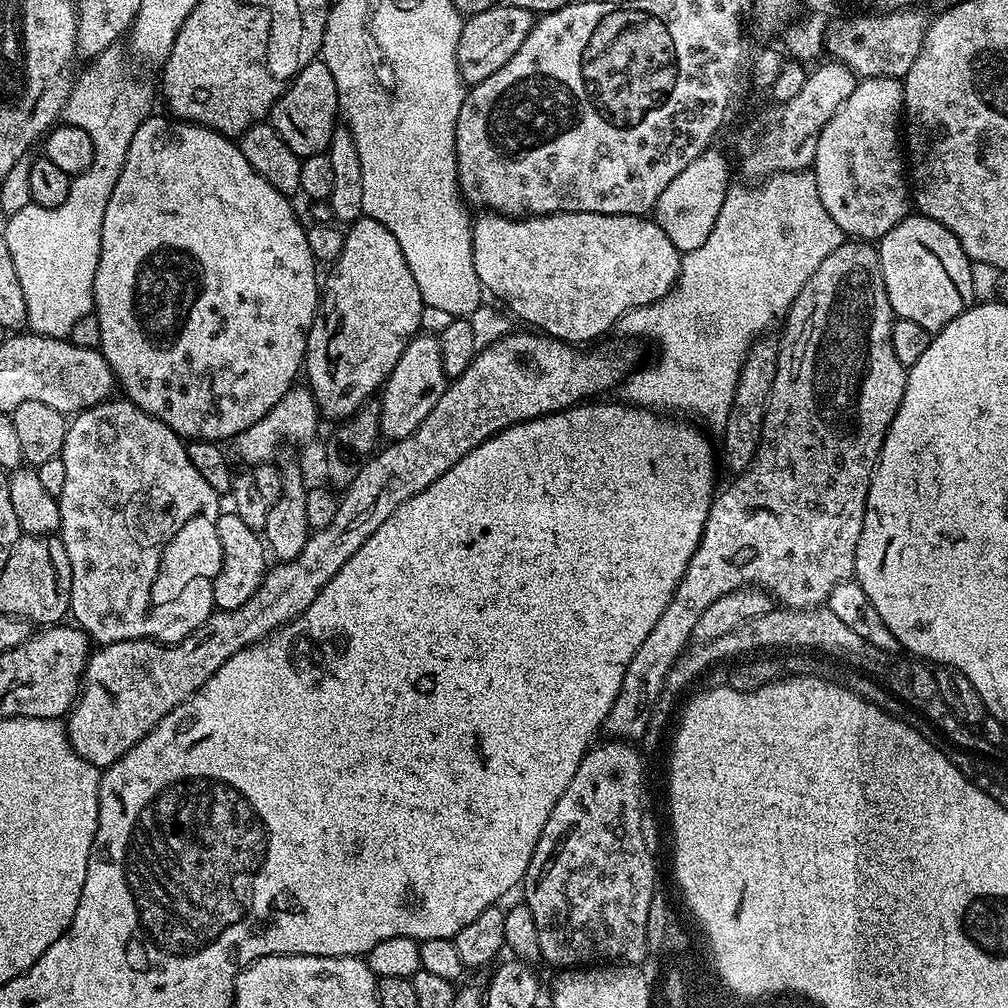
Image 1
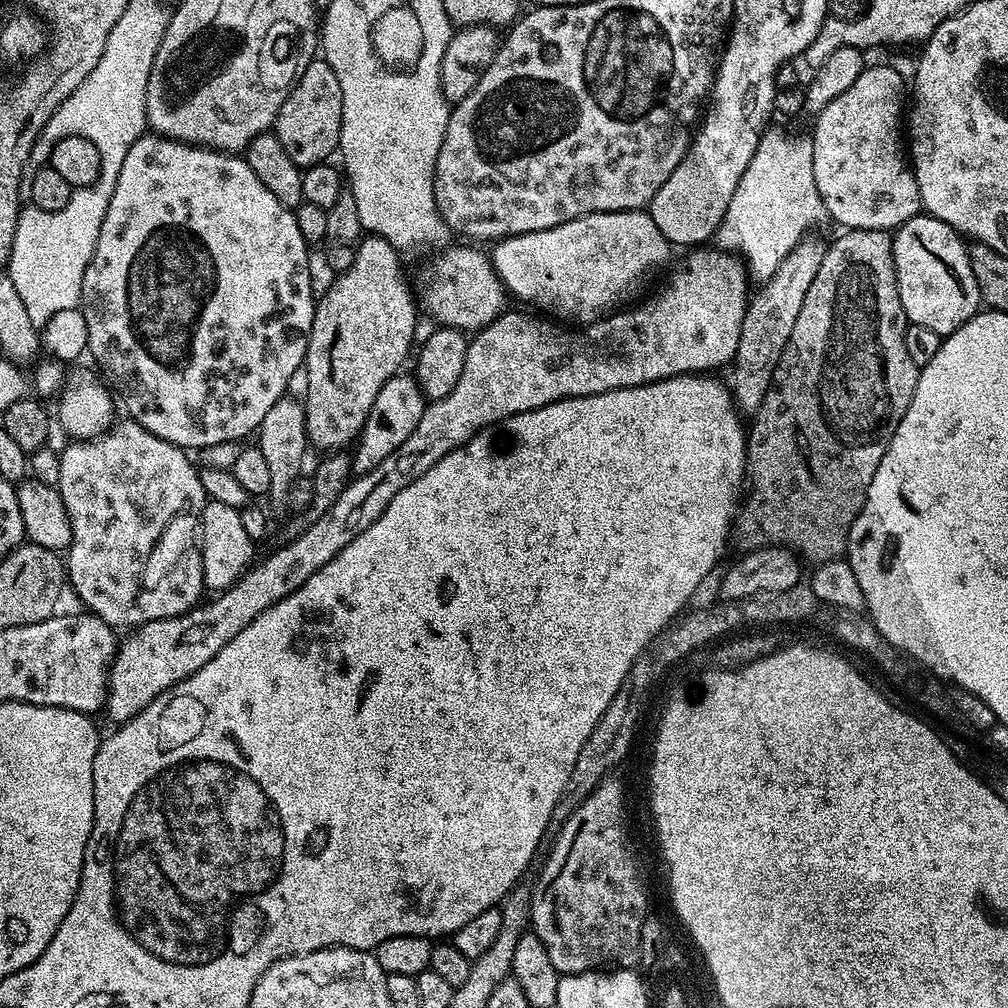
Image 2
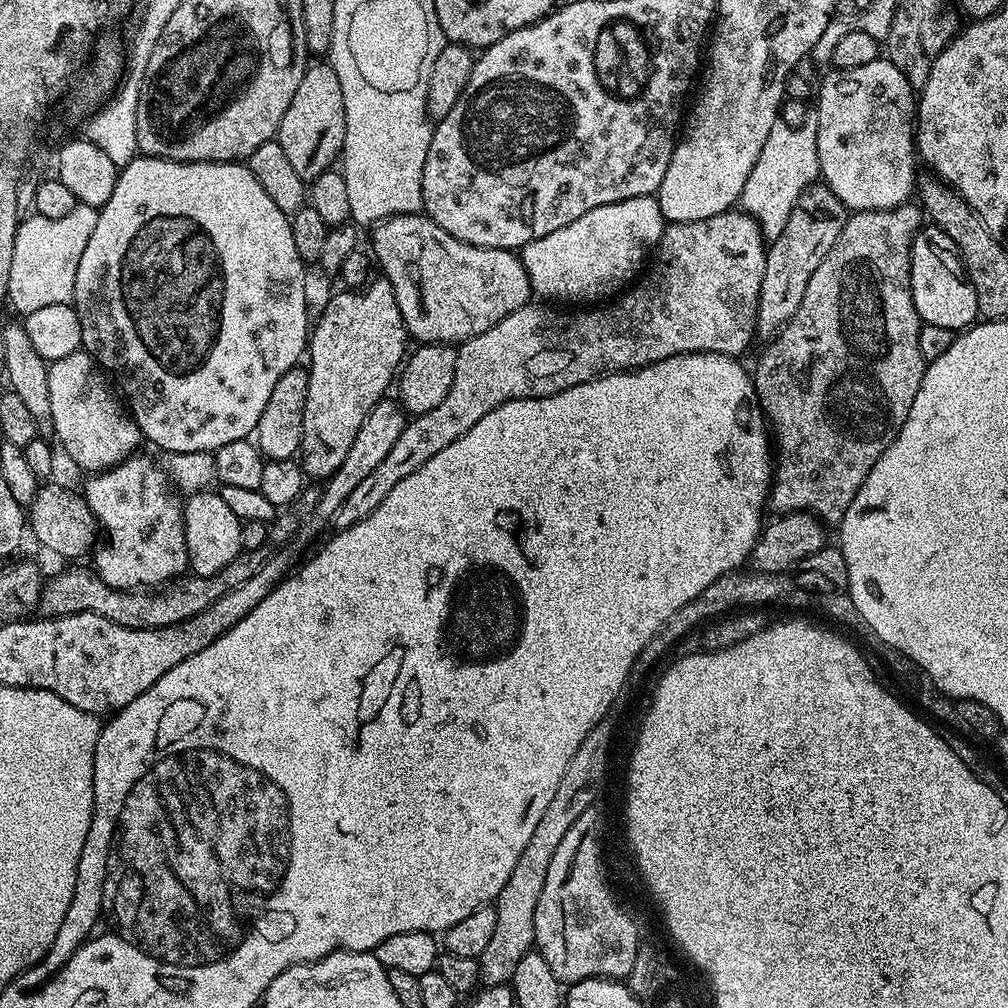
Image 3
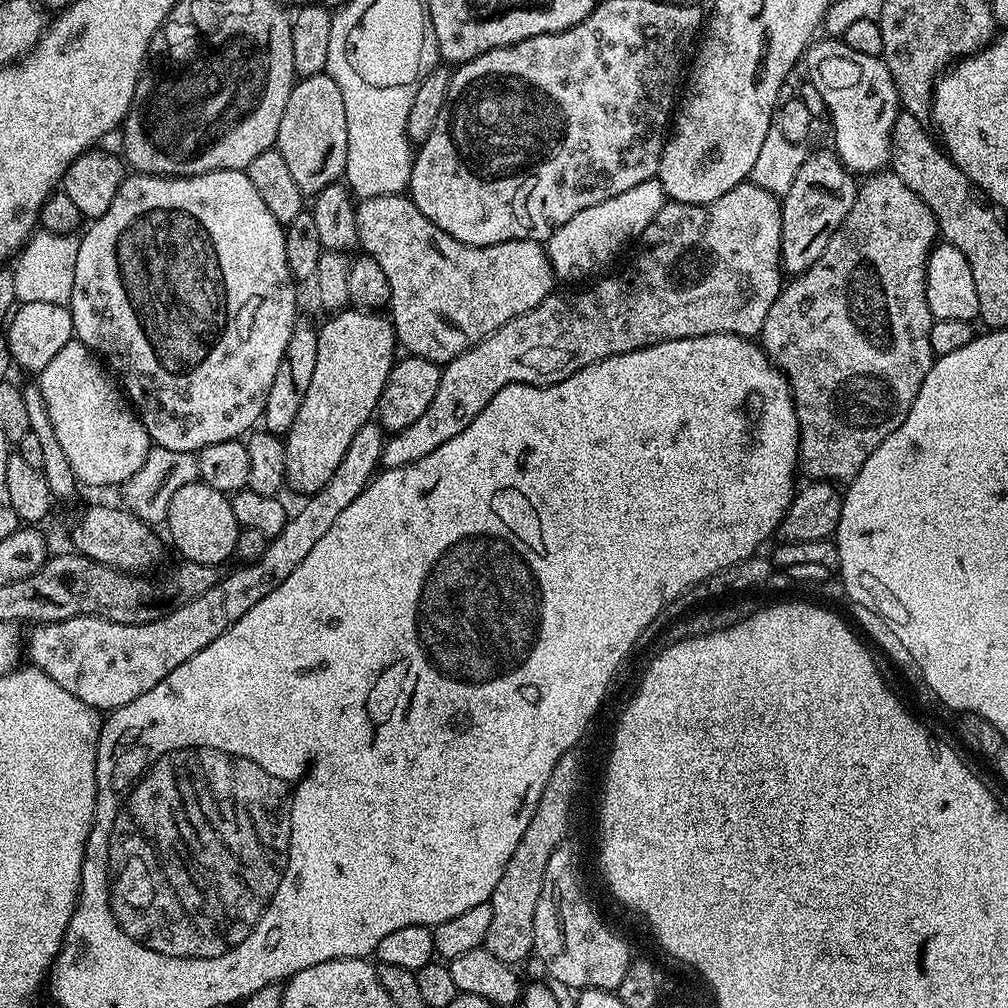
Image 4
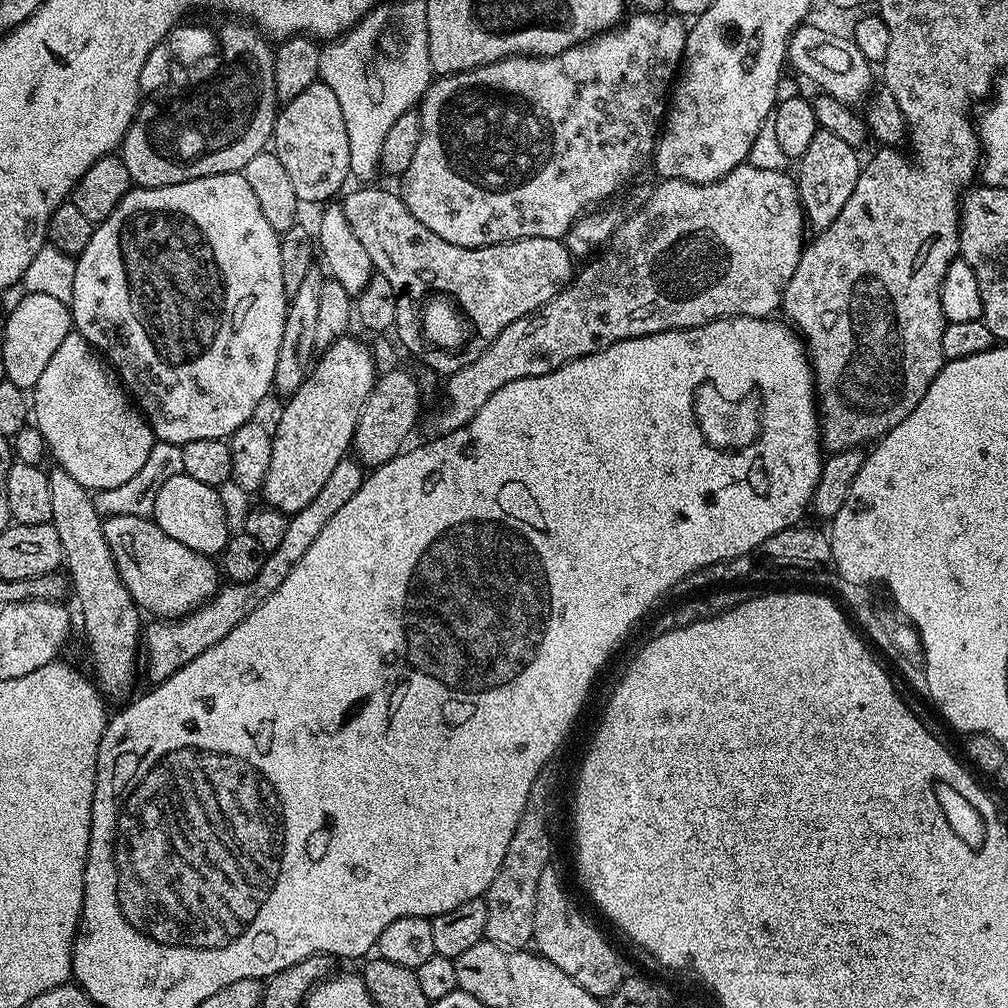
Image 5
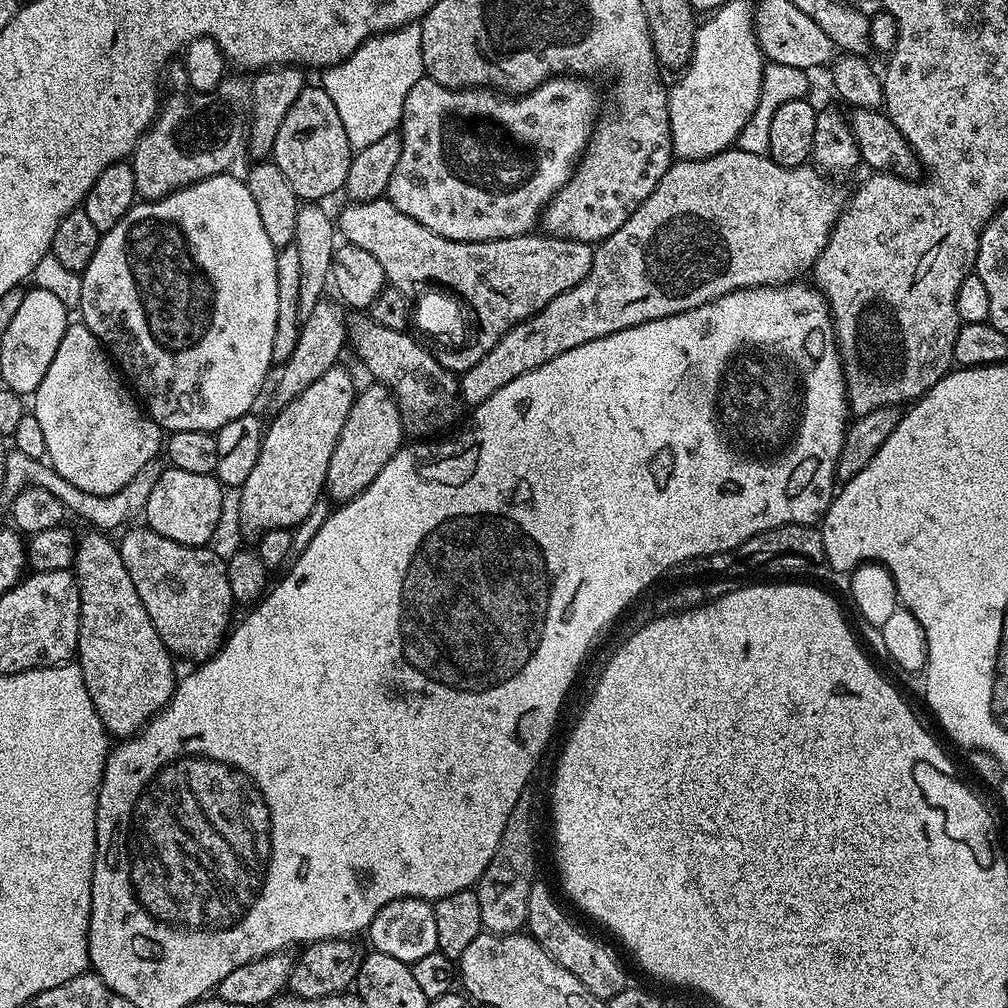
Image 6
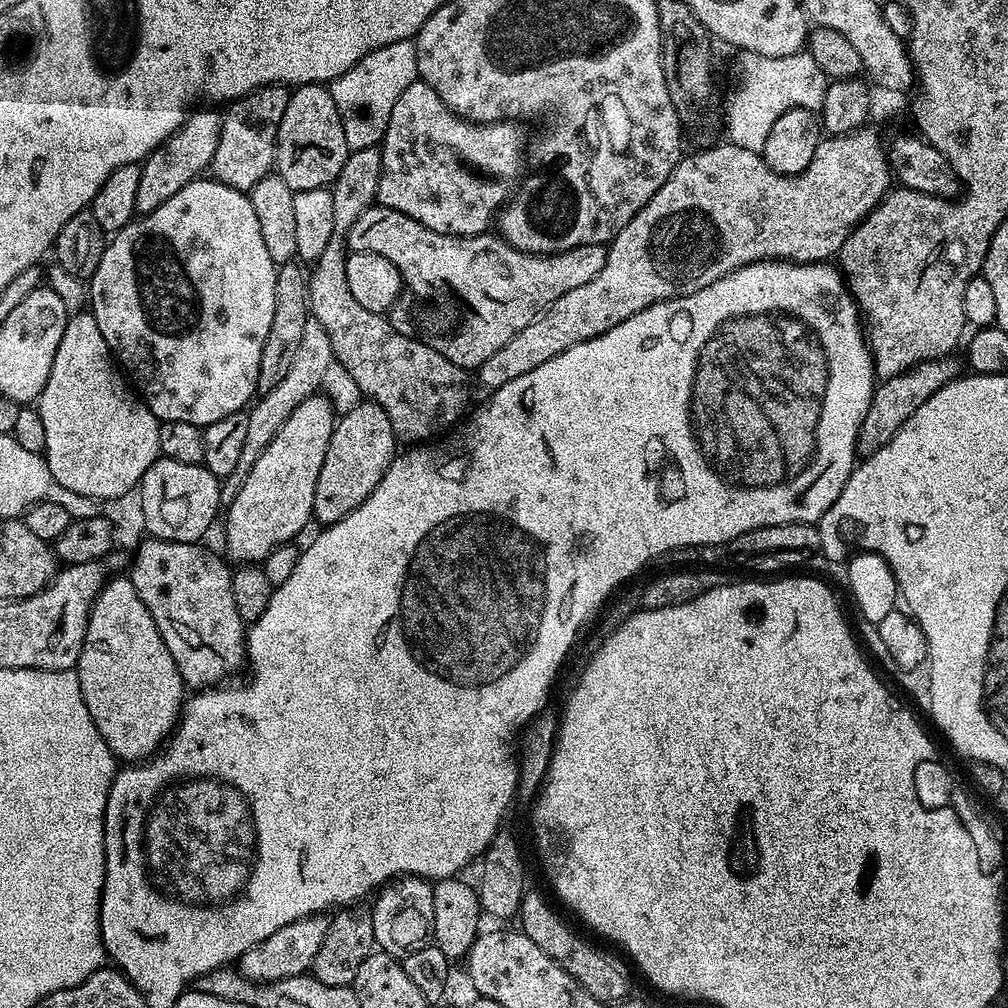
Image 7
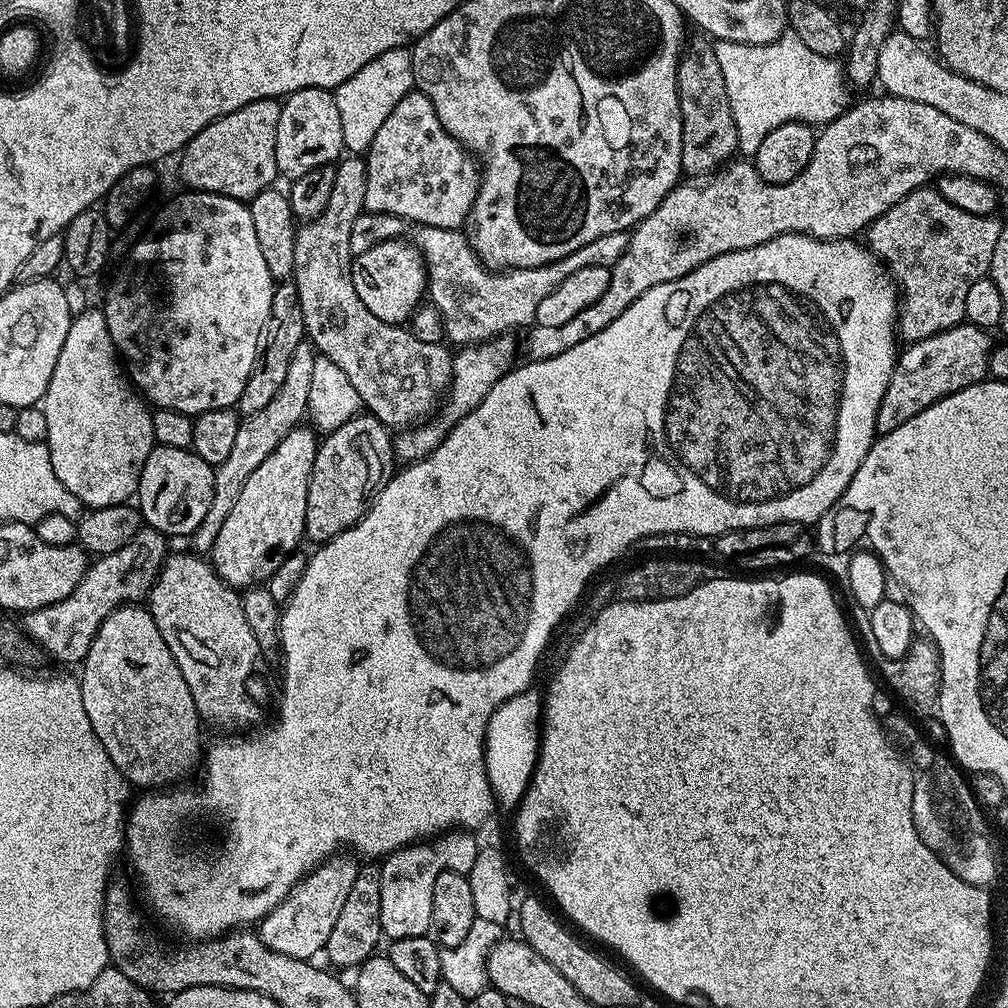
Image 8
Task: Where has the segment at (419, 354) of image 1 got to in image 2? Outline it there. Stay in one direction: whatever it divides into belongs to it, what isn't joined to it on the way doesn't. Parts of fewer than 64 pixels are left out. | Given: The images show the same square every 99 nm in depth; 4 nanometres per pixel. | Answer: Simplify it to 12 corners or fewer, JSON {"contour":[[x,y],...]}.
{"contour":[[411,375],[391,376],[351,453],[353,477],[410,438],[426,407]]}

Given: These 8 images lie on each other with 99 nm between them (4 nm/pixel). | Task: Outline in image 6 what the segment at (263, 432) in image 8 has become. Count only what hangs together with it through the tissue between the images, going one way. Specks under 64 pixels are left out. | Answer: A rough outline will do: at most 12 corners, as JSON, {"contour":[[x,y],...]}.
{"contour":[[320,300],[279,369],[277,405],[337,367],[345,309]]}

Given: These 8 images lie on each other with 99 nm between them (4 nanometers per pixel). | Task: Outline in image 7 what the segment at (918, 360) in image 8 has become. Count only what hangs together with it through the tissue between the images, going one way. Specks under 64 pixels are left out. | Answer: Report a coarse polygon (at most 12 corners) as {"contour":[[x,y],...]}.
{"contour":[[952,358],[927,360],[875,385],[857,457],[873,456],[939,388]]}

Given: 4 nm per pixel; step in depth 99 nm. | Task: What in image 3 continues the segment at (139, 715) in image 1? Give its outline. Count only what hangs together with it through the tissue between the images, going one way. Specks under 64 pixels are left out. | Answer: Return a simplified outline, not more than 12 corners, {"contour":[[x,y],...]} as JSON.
{"contour":[[743,210],[669,223],[611,302],[523,304],[456,348],[334,521],[507,400],[678,354],[743,357],[766,237]]}

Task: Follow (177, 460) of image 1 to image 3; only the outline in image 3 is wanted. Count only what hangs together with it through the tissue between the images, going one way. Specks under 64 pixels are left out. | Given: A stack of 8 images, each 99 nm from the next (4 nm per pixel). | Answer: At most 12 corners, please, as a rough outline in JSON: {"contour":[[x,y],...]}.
{"contour":[[133,454],[89,475],[94,561],[123,592],[185,575],[181,497]]}

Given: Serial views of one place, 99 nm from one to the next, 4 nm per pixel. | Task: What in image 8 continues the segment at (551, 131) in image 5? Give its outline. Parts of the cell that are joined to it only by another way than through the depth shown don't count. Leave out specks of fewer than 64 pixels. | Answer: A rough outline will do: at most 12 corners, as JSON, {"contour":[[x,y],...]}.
{"contour":[[406,94],[374,134],[365,212],[463,229],[477,161]]}

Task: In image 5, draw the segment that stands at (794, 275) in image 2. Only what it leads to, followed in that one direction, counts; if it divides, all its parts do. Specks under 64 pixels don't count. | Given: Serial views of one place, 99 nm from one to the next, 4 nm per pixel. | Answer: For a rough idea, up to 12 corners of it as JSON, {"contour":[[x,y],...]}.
{"contour":[[823,130],[795,177],[809,229],[842,214],[858,186],[857,149]]}

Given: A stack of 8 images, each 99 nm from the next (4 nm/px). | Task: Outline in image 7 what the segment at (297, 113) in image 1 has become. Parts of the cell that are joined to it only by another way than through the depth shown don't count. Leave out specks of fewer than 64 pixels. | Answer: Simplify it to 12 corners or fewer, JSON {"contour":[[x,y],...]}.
{"contour":[[299,85],[274,168],[293,192],[335,184],[349,151],[331,91]]}

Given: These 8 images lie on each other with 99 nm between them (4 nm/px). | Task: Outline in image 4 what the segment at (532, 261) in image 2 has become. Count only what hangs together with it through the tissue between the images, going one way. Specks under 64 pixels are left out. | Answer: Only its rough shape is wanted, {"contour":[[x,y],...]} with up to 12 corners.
{"contour":[[659,179],[586,206],[546,242],[557,281],[599,277],[665,203]]}

